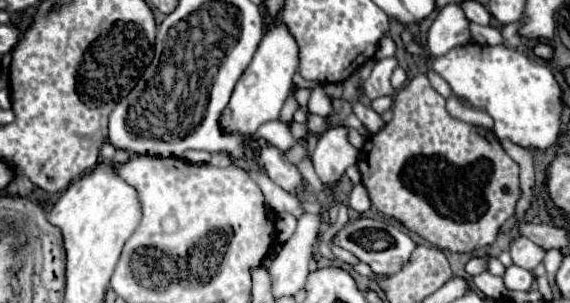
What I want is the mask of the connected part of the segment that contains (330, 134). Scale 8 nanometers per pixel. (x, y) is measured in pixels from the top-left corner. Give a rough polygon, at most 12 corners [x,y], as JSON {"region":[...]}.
{"region":[[346,127],[320,137],[312,163],[332,191],[358,151],[348,143]]}

